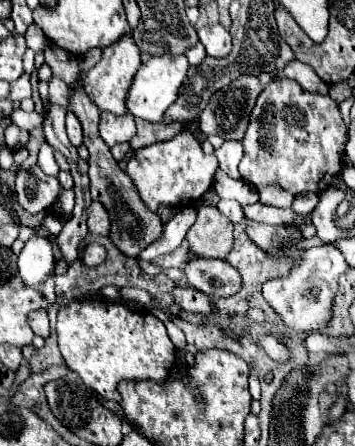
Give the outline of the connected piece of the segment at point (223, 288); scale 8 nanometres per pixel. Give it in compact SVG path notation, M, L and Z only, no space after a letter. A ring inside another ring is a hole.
M192 259L184 267L184 273L188 277L190 287L202 291L212 299L236 295L242 287L240 273L224 259Z

